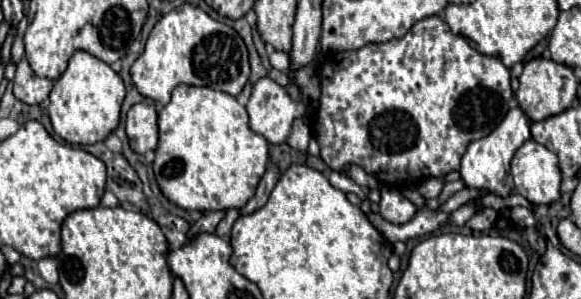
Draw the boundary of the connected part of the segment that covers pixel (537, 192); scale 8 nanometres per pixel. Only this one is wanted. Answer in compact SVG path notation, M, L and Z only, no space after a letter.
M525 141L513 161L511 175L517 193L533 205L551 205L559 199L561 171L557 165L557 155L537 141Z

